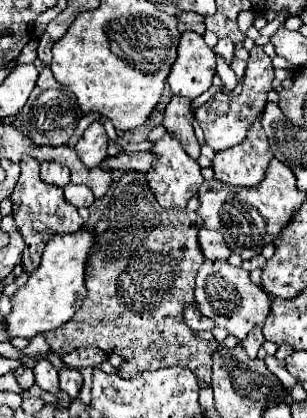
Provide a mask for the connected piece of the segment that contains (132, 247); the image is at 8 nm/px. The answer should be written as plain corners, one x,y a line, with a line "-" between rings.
128,171
114,185
110,197
110,215
108,229
102,235
96,235
96,243
88,253
84,285
88,295
76,315
60,329
48,331
46,341
54,353
60,357
74,351
74,345
94,345
106,353
118,353
126,357
126,363
120,367
122,377
136,377
144,371
156,371
162,367
186,367
200,381
210,385
212,375
212,355
216,343
208,343
194,335
194,331
184,321
184,309
188,305
196,307
194,299
194,277
204,263
204,253
198,245
200,215
184,209
162,209
150,191
144,173

